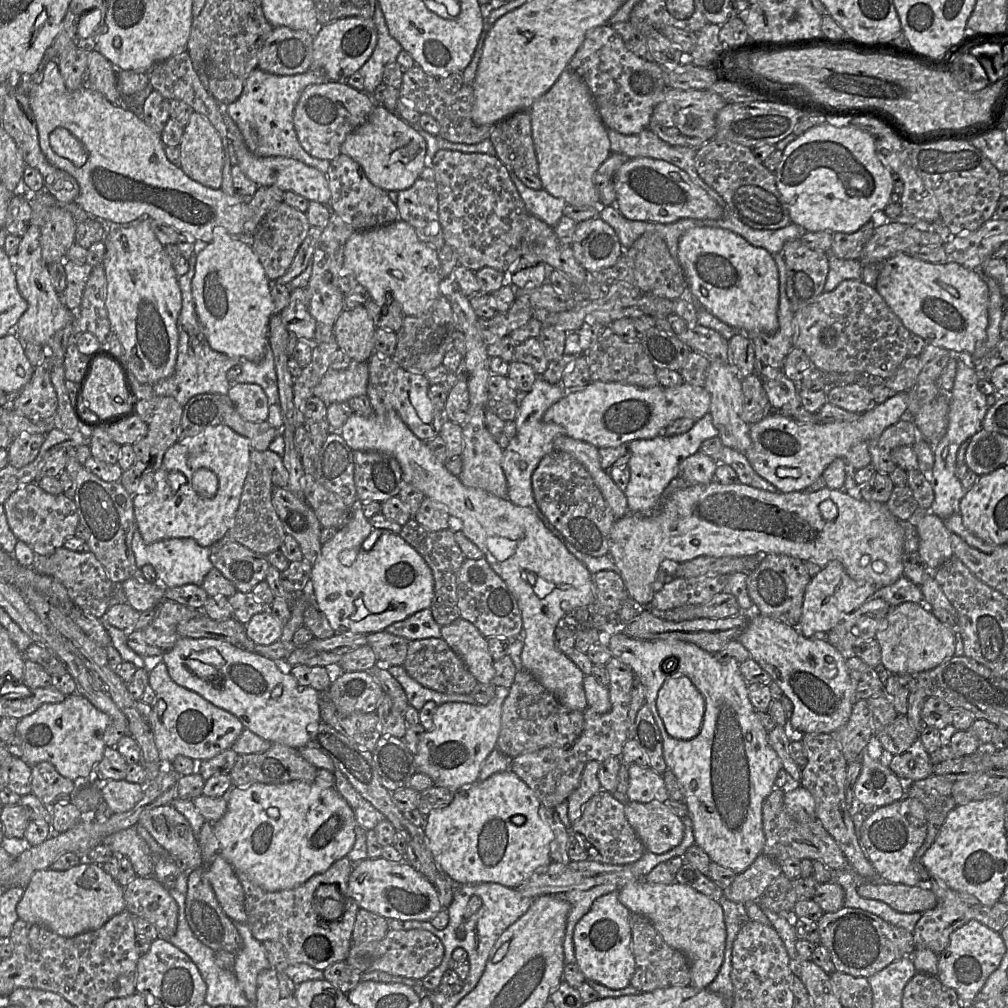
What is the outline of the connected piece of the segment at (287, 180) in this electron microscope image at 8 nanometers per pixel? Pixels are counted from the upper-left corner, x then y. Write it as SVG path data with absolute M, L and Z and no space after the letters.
M225 104L219 105L220 112L227 126L227 134L236 152L237 164L250 180L254 181L258 186L275 186L283 190L285 193L287 191L294 192L305 197L308 201L316 201L325 205L329 203L331 192L326 174L297 159L282 156L261 157L255 155L248 149L236 122L226 114Z

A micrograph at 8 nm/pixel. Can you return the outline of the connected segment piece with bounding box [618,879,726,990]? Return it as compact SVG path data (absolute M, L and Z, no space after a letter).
M636 879L620 887L618 898L632 914L646 917L671 948L687 957L691 985L700 990L707 989L724 960L726 926L721 905L687 885L654 884L644 879Z

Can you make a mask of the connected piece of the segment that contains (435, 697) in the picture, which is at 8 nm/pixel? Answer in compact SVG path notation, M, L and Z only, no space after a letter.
M390 666L388 671L402 686L407 696L408 704L417 711L428 701L433 701L437 705L447 702L482 705L476 699L470 697L469 694L447 694L428 689L411 678L403 666Z

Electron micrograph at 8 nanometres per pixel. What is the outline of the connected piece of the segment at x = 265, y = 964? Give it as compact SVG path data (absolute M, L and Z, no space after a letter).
M237 922L235 926L242 939L242 948L236 954L234 973L246 998L255 1004L258 975L271 965L262 942L253 936L248 922Z

